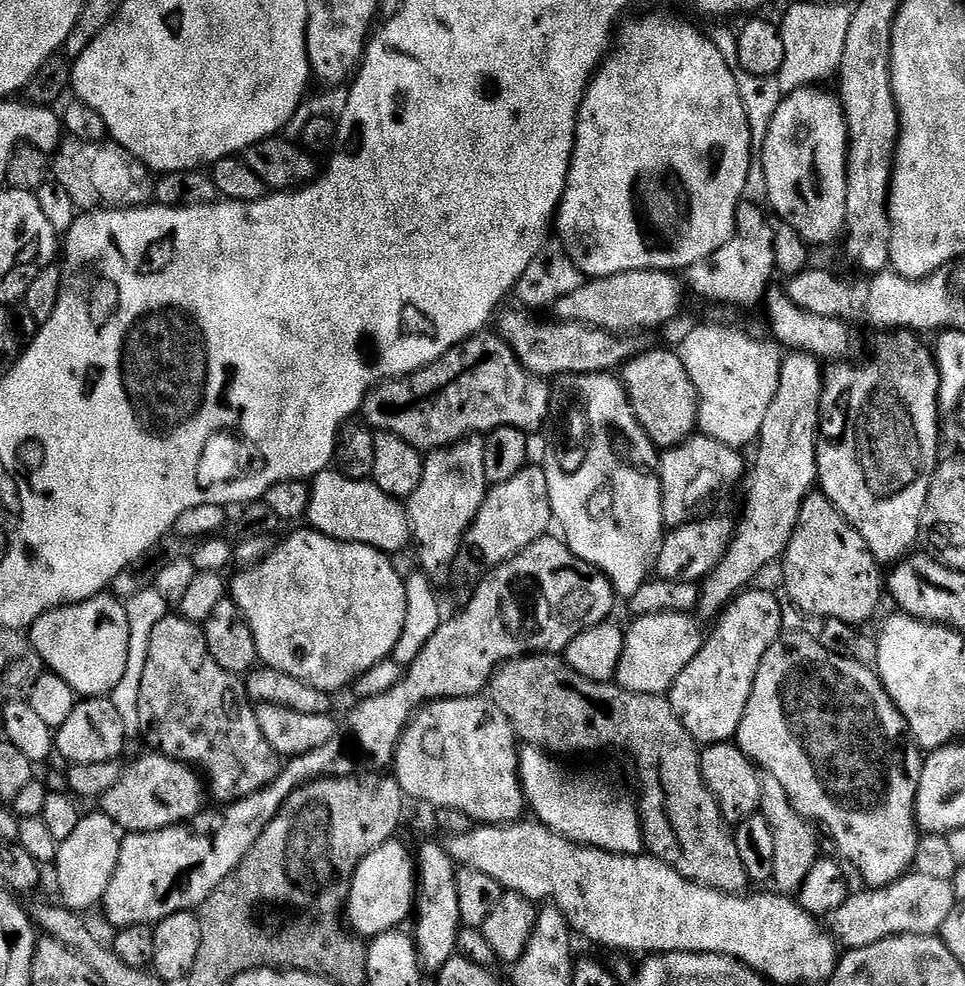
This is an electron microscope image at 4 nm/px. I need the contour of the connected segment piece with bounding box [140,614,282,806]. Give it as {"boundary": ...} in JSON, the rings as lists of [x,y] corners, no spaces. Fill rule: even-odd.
{"boundary":[[[179,614],[164,616],[162,622],[154,626],[154,634],[150,634],[146,670],[142,670],[140,727],[143,739],[148,739],[159,755],[199,770],[211,799],[213,796],[224,806],[262,791],[274,782],[282,767],[282,757],[266,742],[262,730],[258,730],[256,708],[244,688],[244,680],[214,662],[210,646],[206,646],[203,627],[191,624]]]}

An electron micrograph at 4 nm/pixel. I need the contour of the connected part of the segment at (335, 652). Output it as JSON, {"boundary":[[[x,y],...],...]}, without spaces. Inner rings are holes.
{"boundary":[[[304,526],[304,529],[301,532],[292,532],[288,537],[285,538],[284,541],[277,543],[275,547],[273,547],[272,553],[266,557],[265,560],[260,560],[257,564],[253,564],[251,566],[245,567],[243,570],[240,570],[240,573],[237,574],[236,577],[231,577],[230,580],[230,598],[239,608],[242,610],[242,614],[246,618],[246,622],[250,626],[250,630],[254,634],[254,642],[256,643],[256,654],[259,660],[259,663],[266,668],[273,668],[274,670],[282,670],[282,674],[291,674],[293,678],[302,678],[305,682],[307,682],[310,686],[318,686],[318,690],[322,690],[323,692],[327,692],[329,694],[336,694],[336,691],[339,688],[344,688],[347,686],[355,685],[356,679],[359,678],[362,674],[366,674],[366,670],[370,670],[372,666],[378,666],[378,662],[382,662],[383,660],[389,659],[392,655],[392,651],[398,646],[398,640],[402,638],[402,628],[406,626],[406,580],[402,575],[400,577],[400,572],[398,569],[392,565],[393,557],[389,555],[387,552],[379,552],[376,548],[371,548],[370,546],[366,546],[365,544],[351,544],[350,542],[346,542],[345,540],[335,540],[334,538],[330,538],[326,534],[322,534],[321,532],[316,531],[315,528],[311,526]]]}

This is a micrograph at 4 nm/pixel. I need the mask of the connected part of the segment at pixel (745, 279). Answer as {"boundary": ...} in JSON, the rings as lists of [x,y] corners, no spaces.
{"boundary":[[[741,203],[736,210],[736,231],[721,243],[714,254],[687,265],[687,285],[690,292],[718,304],[733,304],[736,308],[752,308],[763,301],[769,291],[768,283],[777,271],[772,249],[773,225],[764,217],[759,204]]]}

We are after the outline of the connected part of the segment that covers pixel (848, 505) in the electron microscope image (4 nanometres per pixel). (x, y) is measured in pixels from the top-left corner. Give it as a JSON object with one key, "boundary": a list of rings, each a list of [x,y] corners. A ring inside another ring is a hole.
{"boundary":[[[896,330],[881,336],[884,337],[876,344],[876,357],[869,364],[860,364],[855,368],[854,365],[848,364],[852,362],[836,362],[827,369],[820,403],[820,440],[816,444],[816,475],[819,491],[823,492],[824,497],[849,520],[854,530],[862,534],[866,546],[874,554],[876,561],[884,566],[892,566],[917,547],[915,544],[920,540],[920,519],[922,510],[926,506],[926,494],[930,490],[932,475],[935,474],[936,465],[942,456],[940,453],[940,419],[942,419],[939,406],[940,366],[933,349],[929,345],[927,348],[920,341],[923,339],[919,335],[907,330]]]}

